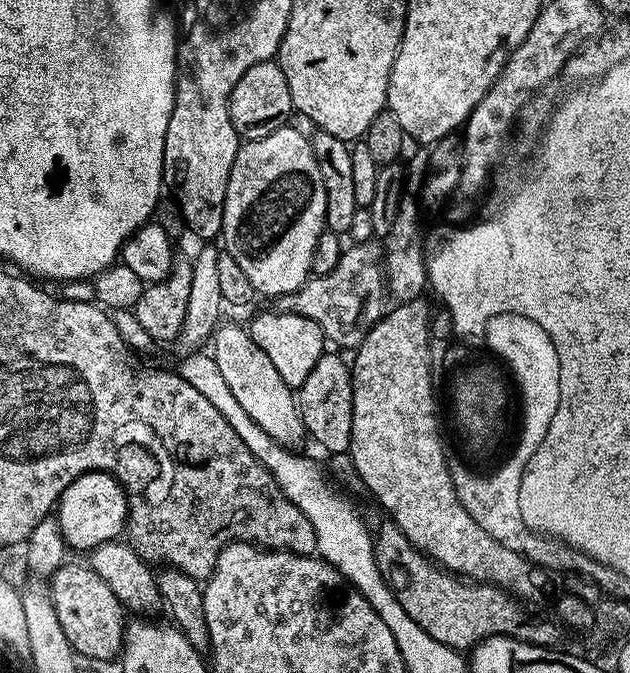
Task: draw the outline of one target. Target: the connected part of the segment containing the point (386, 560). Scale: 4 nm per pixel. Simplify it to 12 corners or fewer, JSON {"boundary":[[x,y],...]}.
{"boundary":[[397,524],[375,529],[378,570],[430,638],[549,643],[515,596],[444,571]]}

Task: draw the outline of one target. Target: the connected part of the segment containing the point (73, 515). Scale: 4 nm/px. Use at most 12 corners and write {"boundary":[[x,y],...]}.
{"boundary":[[108,472],[66,486],[63,543],[91,550],[125,531],[128,498]]}

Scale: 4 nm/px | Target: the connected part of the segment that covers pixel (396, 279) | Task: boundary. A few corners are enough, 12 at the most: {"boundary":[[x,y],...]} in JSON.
{"boundary":[[428,152],[407,161],[398,218],[383,237],[387,291],[415,300],[429,283],[420,233]]}

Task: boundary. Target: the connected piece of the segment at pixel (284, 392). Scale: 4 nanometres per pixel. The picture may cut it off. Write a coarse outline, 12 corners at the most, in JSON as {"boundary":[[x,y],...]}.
{"boundary":[[232,322],[210,340],[231,394],[292,451],[306,433],[293,389]]}

